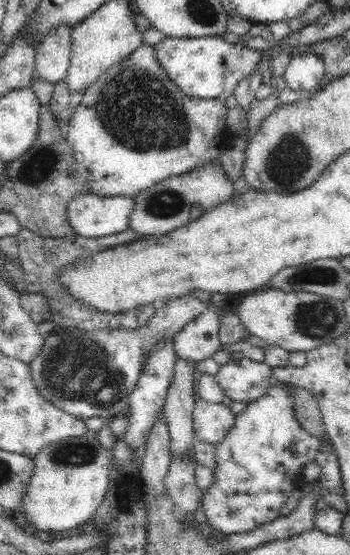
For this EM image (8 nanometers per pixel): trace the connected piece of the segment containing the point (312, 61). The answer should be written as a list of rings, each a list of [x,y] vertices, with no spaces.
[[[305,51],[303,54],[290,56],[289,64],[283,75],[288,87],[305,95],[308,91],[315,91],[315,87],[327,71],[328,67],[321,57],[316,53]]]

